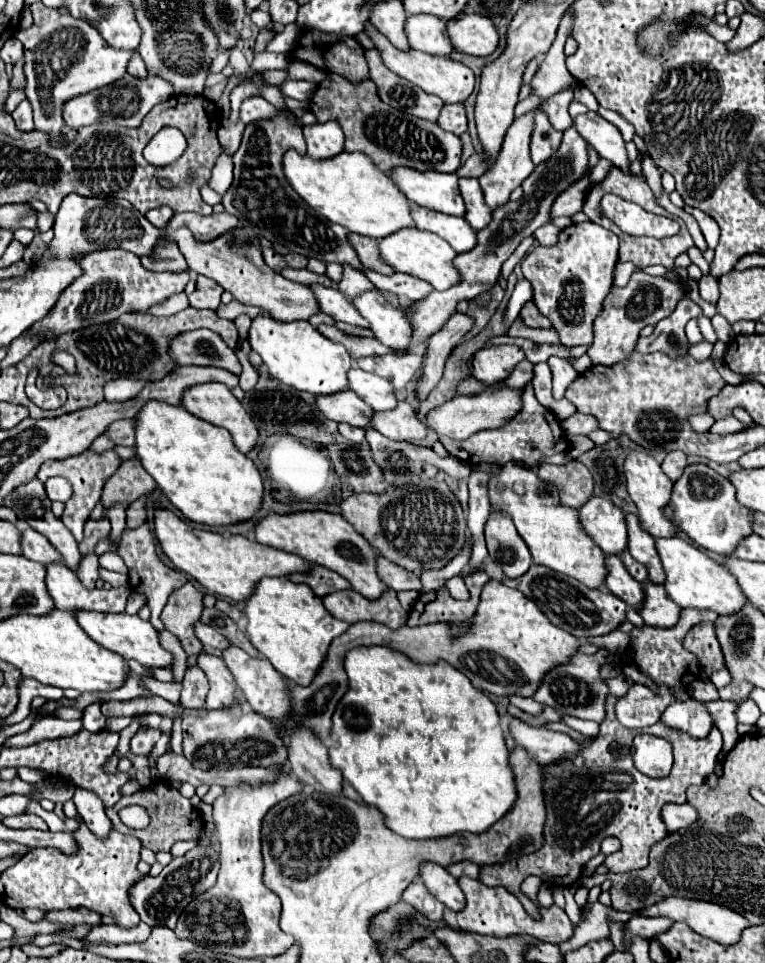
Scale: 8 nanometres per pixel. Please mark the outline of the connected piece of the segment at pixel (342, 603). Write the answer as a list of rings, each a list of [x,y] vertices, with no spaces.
[[[337,591],[323,599],[325,609],[349,625],[359,621],[371,621],[387,625],[389,629],[399,629],[407,623],[407,611],[401,607],[397,593],[389,591],[377,601],[361,597],[357,591]]]

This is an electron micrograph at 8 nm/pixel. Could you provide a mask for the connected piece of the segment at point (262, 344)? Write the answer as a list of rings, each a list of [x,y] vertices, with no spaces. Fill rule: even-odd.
[[[265,313],[253,319],[249,345],[261,355],[265,367],[275,379],[297,391],[307,391],[311,395],[333,395],[349,387],[347,371],[353,367],[353,359],[349,357],[347,349],[341,343],[325,339],[307,321],[279,323]]]

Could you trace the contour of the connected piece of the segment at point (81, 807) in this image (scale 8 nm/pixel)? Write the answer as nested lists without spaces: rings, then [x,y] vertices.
[[[75,789],[75,795],[71,799],[77,807],[77,813],[83,817],[85,825],[97,835],[97,837],[107,837],[111,833],[111,821],[105,815],[105,805],[103,801],[87,789]]]

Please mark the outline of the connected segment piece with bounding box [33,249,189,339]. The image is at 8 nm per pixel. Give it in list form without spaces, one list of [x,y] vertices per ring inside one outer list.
[[[105,249],[81,257],[83,275],[75,279],[59,297],[57,305],[49,315],[33,325],[33,331],[43,331],[45,339],[77,331],[81,327],[91,327],[107,321],[115,321],[123,313],[147,311],[149,307],[165,301],[167,297],[181,293],[189,281],[189,273],[153,273],[147,271],[139,257],[125,249]]]

